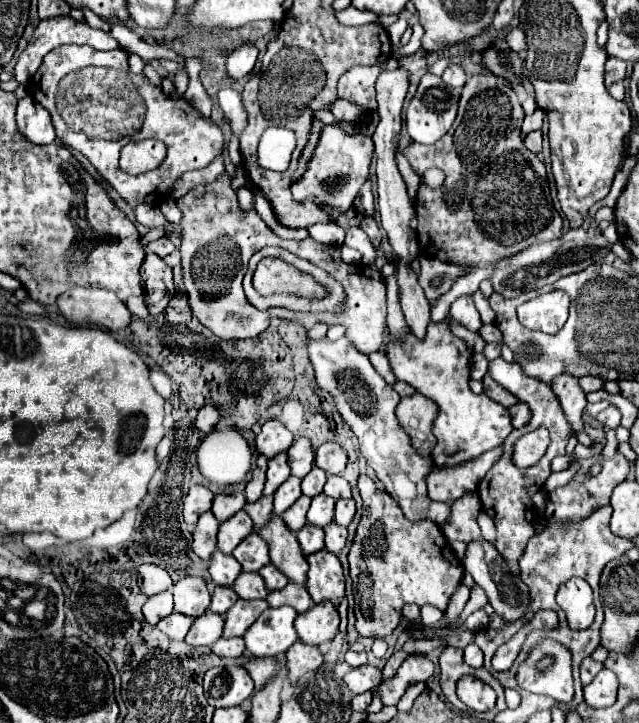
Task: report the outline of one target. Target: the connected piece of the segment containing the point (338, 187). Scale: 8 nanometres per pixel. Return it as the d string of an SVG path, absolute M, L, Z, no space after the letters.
M338 124L322 126L320 140L308 162L308 170L300 180L292 184L294 200L300 202L308 196L316 196L316 202L322 204L322 208L326 208L330 216L338 218L338 214L346 212L352 206L360 186L366 182L372 154L374 154L374 144L370 136L344 132L344 128Z

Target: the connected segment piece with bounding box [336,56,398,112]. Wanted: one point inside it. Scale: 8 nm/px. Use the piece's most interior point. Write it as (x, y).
(357, 86)

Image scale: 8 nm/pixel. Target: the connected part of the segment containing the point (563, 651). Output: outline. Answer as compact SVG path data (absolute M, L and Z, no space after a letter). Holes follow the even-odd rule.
M550 638L542 640L540 644L536 644L532 648L532 652L526 656L526 660L518 666L516 682L522 690L542 694L542 696L550 696L550 698L554 698L556 702L562 702L562 704L570 704L572 698L574 698L572 654L570 654L570 650L556 640L550 640ZM540 648L554 648L556 650L556 654L552 654L554 664L546 672L534 670L536 660L544 656L544 654L538 652Z

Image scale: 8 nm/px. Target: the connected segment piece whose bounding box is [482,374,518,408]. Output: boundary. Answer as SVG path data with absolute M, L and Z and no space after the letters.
M486 374L486 376L482 378L482 384L484 384L484 394L486 394L488 398L492 398L494 402L498 402L498 404L502 404L502 406L506 406L506 408L518 402L518 398L512 396L512 394L510 394L506 388L502 388L500 384L496 384L490 374Z

